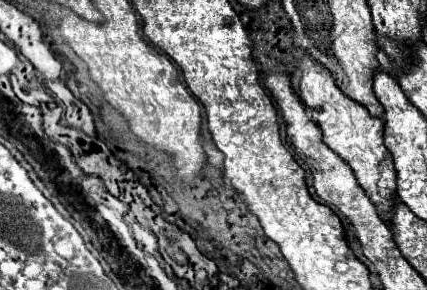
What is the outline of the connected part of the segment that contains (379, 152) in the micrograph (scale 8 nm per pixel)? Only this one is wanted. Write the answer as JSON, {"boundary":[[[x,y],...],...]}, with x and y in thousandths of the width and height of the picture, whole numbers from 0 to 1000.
{"boundary":[[[705,183],[705,197],[696,197],[696,231],[705,238],[705,279],[696,307],[700,334],[724,369],[733,417],[752,438],[756,486],[766,493],[770,514],[780,514],[822,569],[841,638],[878,700],[883,734],[902,769],[911,769],[925,679],[925,576],[920,541],[897,507],[897,417],[888,403],[874,403],[845,355],[831,355],[822,334],[803,328],[775,245],[738,217],[738,203],[728,203],[724,190]]]}

